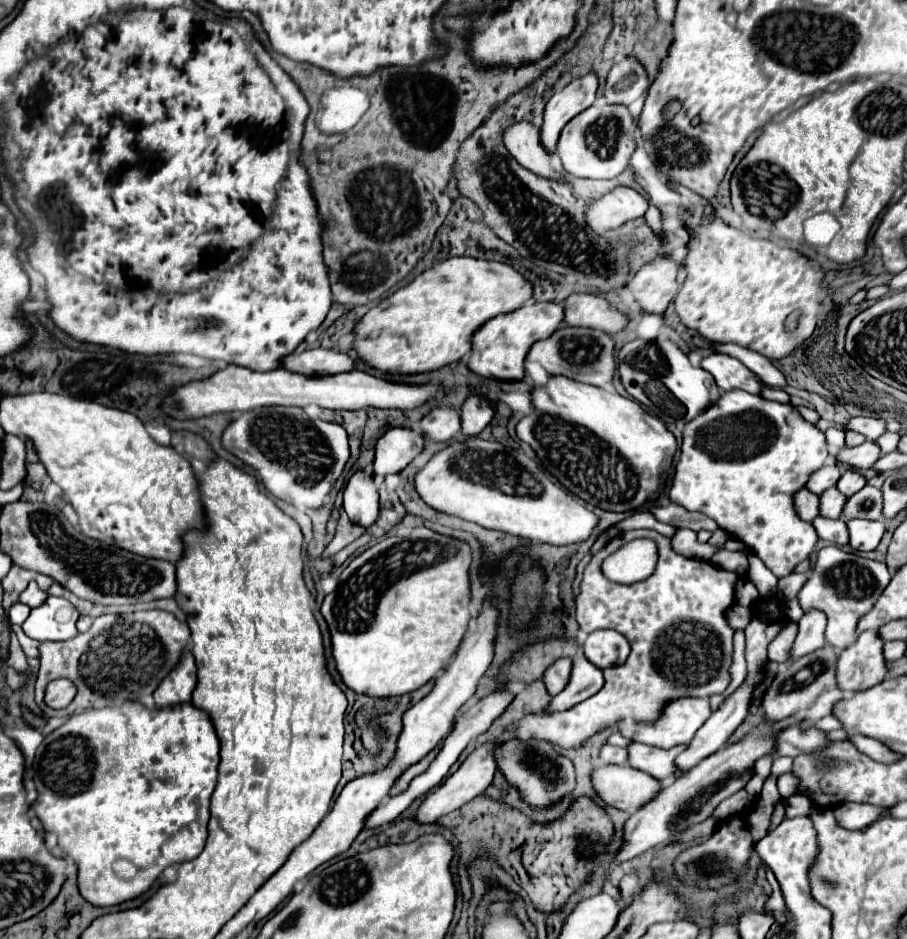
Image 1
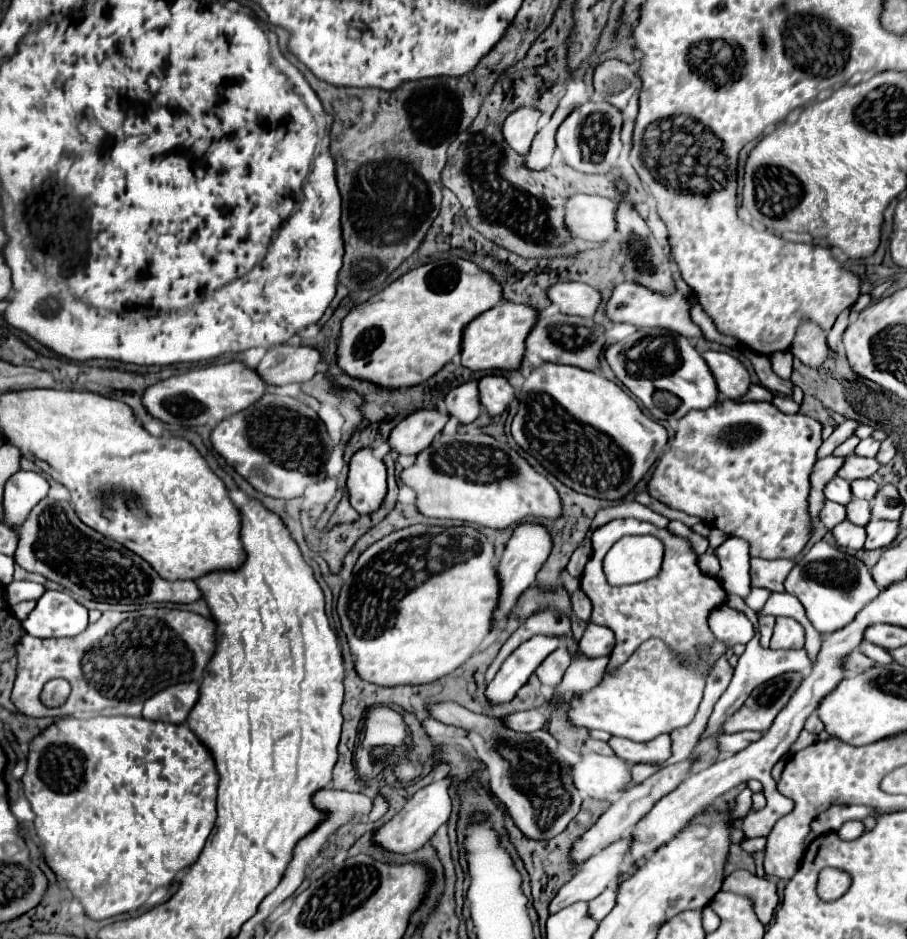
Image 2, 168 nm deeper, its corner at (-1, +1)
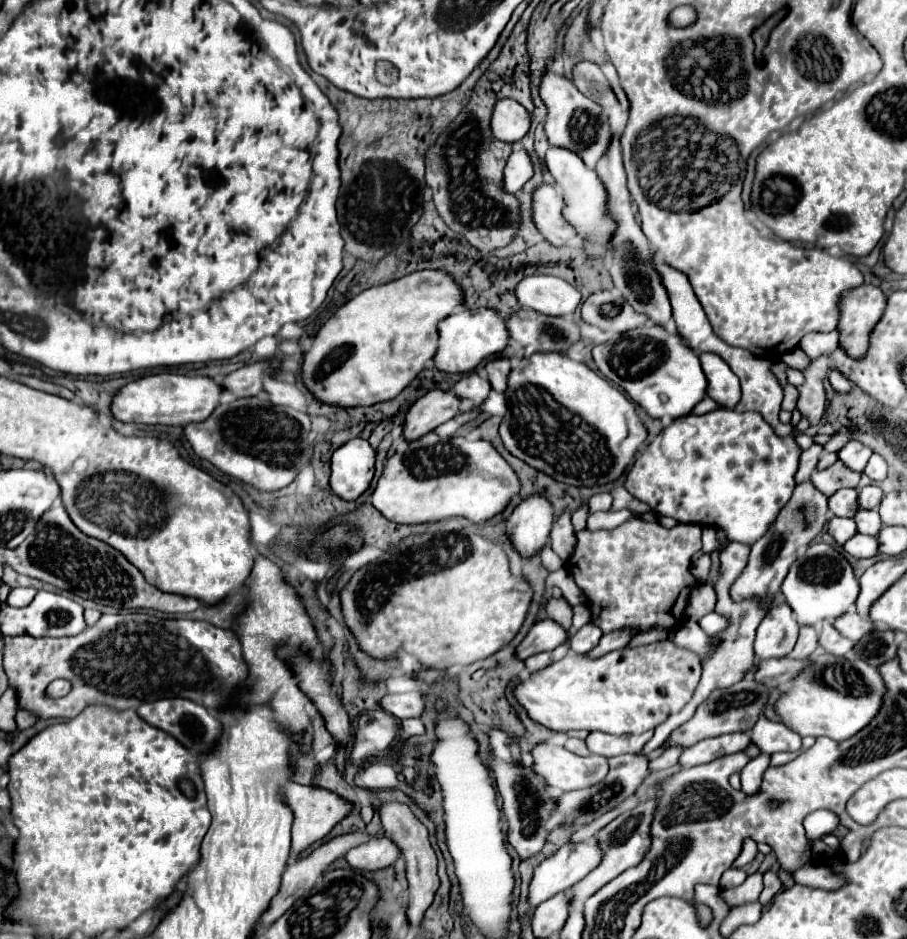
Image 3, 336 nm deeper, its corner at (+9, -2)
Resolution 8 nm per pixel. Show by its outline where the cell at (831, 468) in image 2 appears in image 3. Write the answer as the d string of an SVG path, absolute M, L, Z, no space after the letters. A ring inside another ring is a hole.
M811 481L799 483L793 491L793 497L785 503L773 525L769 525L765 537L755 541L751 545L751 555L741 571L741 575L735 579L731 587L731 599L733 601L745 601L755 599L759 605L767 605L779 595L781 583L791 567L791 563L797 559L797 549L803 545L809 545L809 541L823 529L829 513L827 513L827 497L819 493Z

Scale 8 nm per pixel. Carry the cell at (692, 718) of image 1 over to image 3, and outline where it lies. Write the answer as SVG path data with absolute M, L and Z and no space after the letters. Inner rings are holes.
M657 641L639 647L623 647L605 653L603 657L597 659L569 651L561 661L547 665L537 673L525 675L525 679L521 679L515 685L513 695L533 721L553 731L587 729L587 731L623 735L623 733L645 733L649 729L655 729L671 713L681 711L685 703L689 703L689 699L693 697L699 679L701 679L701 661L695 653L673 645L673 641Z

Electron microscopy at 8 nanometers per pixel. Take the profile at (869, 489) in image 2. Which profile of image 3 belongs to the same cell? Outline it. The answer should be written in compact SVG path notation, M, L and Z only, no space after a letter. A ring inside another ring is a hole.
M867 485L859 491L859 505L861 509L877 509L881 503L883 491L877 485Z

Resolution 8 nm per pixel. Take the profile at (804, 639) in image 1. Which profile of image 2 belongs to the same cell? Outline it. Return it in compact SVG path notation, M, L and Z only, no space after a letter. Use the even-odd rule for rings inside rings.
M726 592L726 594L727 602L725 602L725 604L745 612L751 620L755 628L755 638L747 644L745 654L739 658L739 662L737 662L737 666L735 666L735 676L733 676L729 688L727 688L727 690L723 692L723 696L719 698L719 702L715 704L715 710L713 710L711 718L709 718L709 724L707 724L707 732L705 732L703 736L715 734L715 732L721 728L721 724L725 722L725 718L731 716L731 714L735 714L735 710L739 710L739 708L743 706L743 702L747 700L747 694L751 694L751 690L753 690L755 686L759 686L759 684L763 684L763 682L767 682L767 680L771 680L771 678L775 678L775 676L779 676L779 674L785 674L785 672L795 672L795 670L797 670L797 672L807 674L807 672L811 670L811 660L809 660L805 648L801 648L801 650L765 650L765 648L761 648L761 646L759 646L760 633L758 632L759 624L756 612L753 612L739 596L729 594L728 592Z

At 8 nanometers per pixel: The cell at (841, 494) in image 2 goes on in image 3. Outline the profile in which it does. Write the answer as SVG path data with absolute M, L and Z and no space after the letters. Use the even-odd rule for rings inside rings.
M839 489L829 497L829 511L837 517L853 517L859 511L857 489Z

